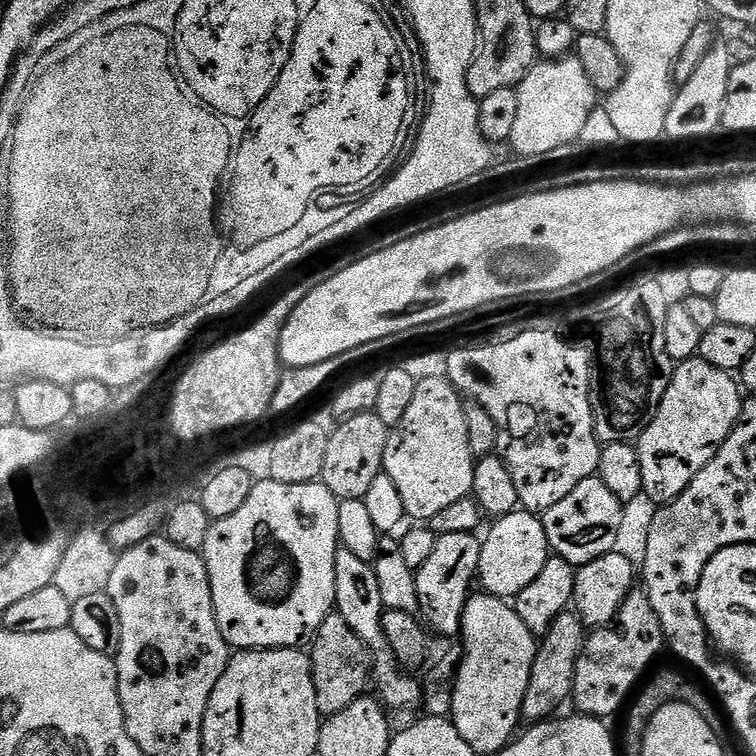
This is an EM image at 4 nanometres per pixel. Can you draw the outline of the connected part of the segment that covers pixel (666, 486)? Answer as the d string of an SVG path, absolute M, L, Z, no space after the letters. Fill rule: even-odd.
M699 358L681 360L675 365L672 381L646 430L640 435L638 451L642 466L643 495L653 500L653 505L671 504L698 478L700 471L718 454L734 426L740 421L740 412L744 409L745 397L737 377L730 372L710 366L710 362Z

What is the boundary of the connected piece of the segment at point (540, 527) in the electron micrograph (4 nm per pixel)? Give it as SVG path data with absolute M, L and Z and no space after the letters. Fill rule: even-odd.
M517 510L493 519L491 524L488 537L485 535L480 545L478 584L489 596L515 598L542 574L542 566L548 561L550 549L544 522L535 512Z

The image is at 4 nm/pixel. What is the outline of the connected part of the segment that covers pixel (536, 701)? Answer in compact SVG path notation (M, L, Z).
M574 610L564 612L550 626L550 630L539 641L534 670L530 670L530 686L526 686L526 694L522 698L521 717L528 722L543 722L555 717L556 712L572 698L574 674L578 666L578 658L584 649L586 625L584 619Z

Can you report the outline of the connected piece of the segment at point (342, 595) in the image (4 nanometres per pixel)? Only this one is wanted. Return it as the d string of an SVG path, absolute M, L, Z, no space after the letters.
M342 546L336 549L334 558L334 594L336 595L335 611L346 618L346 626L354 630L372 658L371 679L374 681L374 692L385 709L417 708L422 704L422 684L415 675L409 674L400 667L388 645L386 634L382 630L382 618L386 611L382 602L382 594L378 590L378 578L374 574L372 564L356 557L350 550Z

